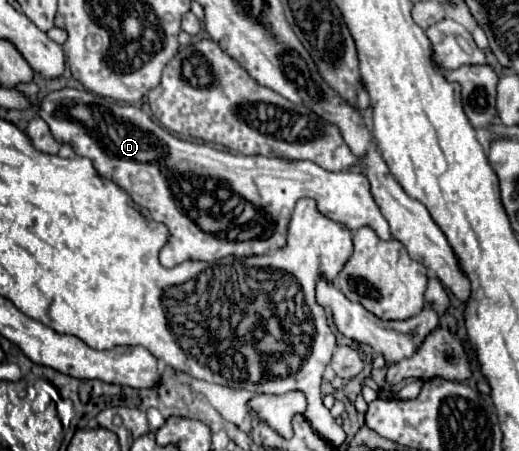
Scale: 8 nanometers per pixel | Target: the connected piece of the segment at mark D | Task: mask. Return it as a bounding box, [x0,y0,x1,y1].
[38,89,392,267]

